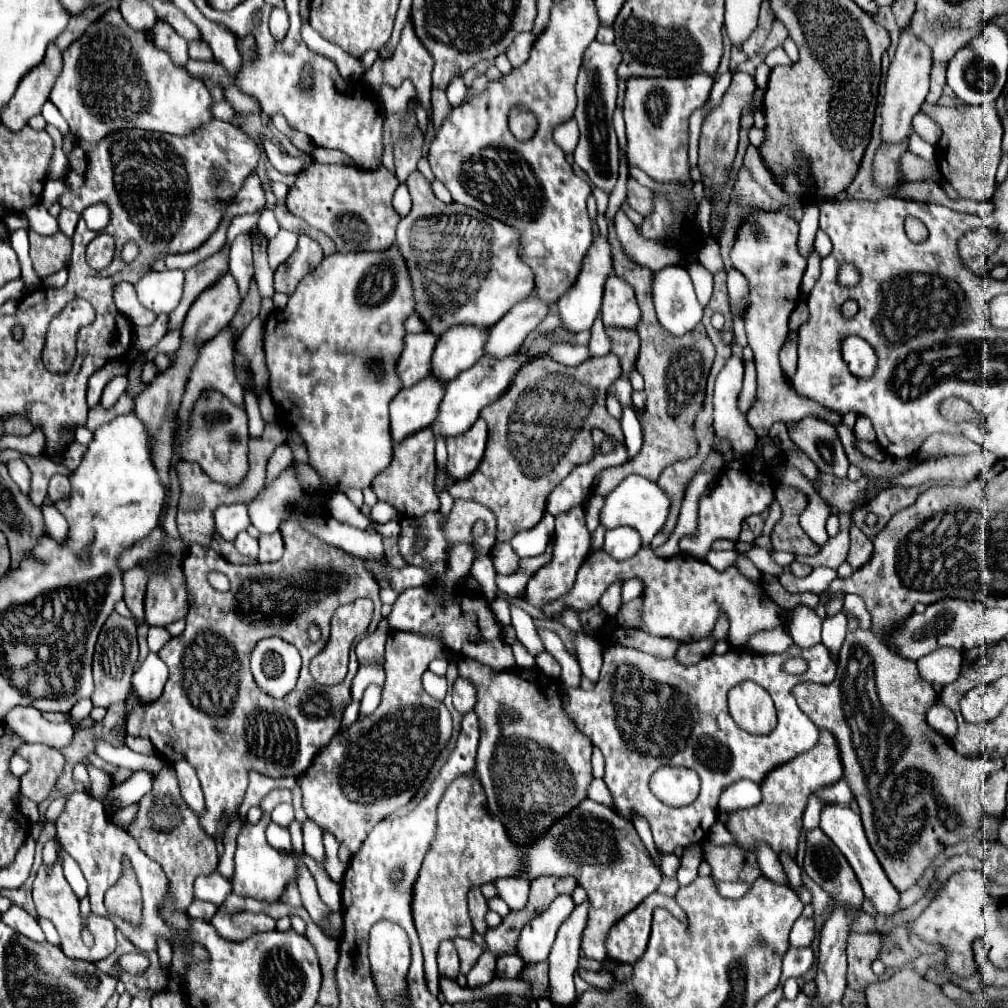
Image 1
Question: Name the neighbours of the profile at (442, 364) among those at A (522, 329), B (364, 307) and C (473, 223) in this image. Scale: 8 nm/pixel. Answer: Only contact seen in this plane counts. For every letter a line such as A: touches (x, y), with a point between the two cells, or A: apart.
A: touches (484, 342)
B: apart
C: touches (462, 325)

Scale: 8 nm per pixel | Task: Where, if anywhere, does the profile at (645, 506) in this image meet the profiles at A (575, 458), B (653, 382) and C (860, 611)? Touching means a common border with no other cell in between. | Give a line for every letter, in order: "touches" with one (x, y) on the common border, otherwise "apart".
A: apart
B: touches (625, 478)
C: apart

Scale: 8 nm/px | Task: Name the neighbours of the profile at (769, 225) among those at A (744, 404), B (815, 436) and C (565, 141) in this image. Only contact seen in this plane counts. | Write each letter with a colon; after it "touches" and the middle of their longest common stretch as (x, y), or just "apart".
A: touches (756, 388)
B: touches (816, 417)
C: apart

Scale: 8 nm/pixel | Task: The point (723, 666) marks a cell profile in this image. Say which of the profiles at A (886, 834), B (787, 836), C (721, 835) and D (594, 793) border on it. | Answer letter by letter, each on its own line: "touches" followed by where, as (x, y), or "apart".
A: touches (816, 683)
B: touches (793, 757)
C: touches (710, 828)
D: touches (609, 791)

